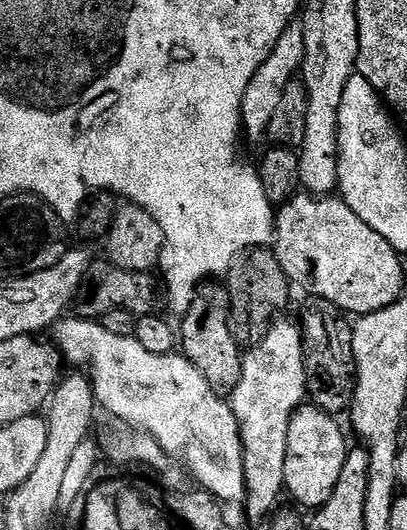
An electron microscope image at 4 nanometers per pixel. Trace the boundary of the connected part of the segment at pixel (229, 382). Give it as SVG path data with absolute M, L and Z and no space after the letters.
M210 281L197 289L191 309L179 319L179 347L185 358L203 373L218 393L232 393L239 385L243 348L237 344L229 324L229 289L220 282Z

